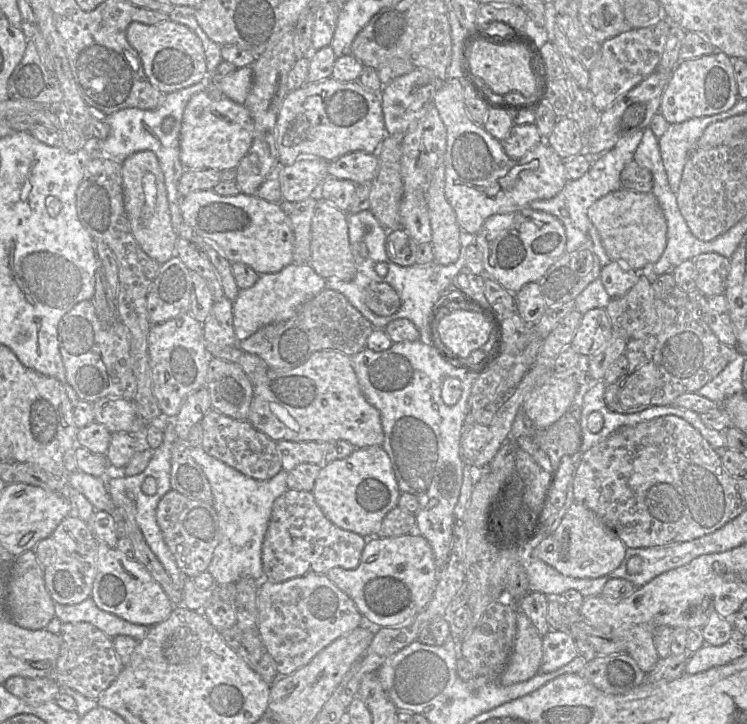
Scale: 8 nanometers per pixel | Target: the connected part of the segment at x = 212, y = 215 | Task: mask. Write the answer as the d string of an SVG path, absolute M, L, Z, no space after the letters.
M213 189L199 190L182 199L181 214L183 221L198 236L211 240L223 257L246 264L259 275L277 273L293 262L293 226L279 203L244 193L221 196Z

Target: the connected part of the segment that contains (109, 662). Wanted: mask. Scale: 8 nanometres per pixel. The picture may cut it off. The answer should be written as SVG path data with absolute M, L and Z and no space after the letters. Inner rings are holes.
M88 622L63 623L58 635L61 646L55 679L60 687L72 688L89 699L97 700L123 669L113 639Z

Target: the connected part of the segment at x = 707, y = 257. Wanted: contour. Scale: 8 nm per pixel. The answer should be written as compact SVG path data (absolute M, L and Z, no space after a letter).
M707 252L707 253L700 254L695 259L689 259L689 260L694 260L694 263L695 263L695 267L697 270L696 288L698 290L704 293L707 297L723 294L725 292L726 281L727 281L727 277L731 268L729 257L723 256L715 252Z

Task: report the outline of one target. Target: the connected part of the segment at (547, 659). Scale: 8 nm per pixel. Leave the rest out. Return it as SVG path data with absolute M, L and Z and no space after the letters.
M550 630L542 637L543 657L539 672L550 673L565 666L579 653L572 636L565 631Z

